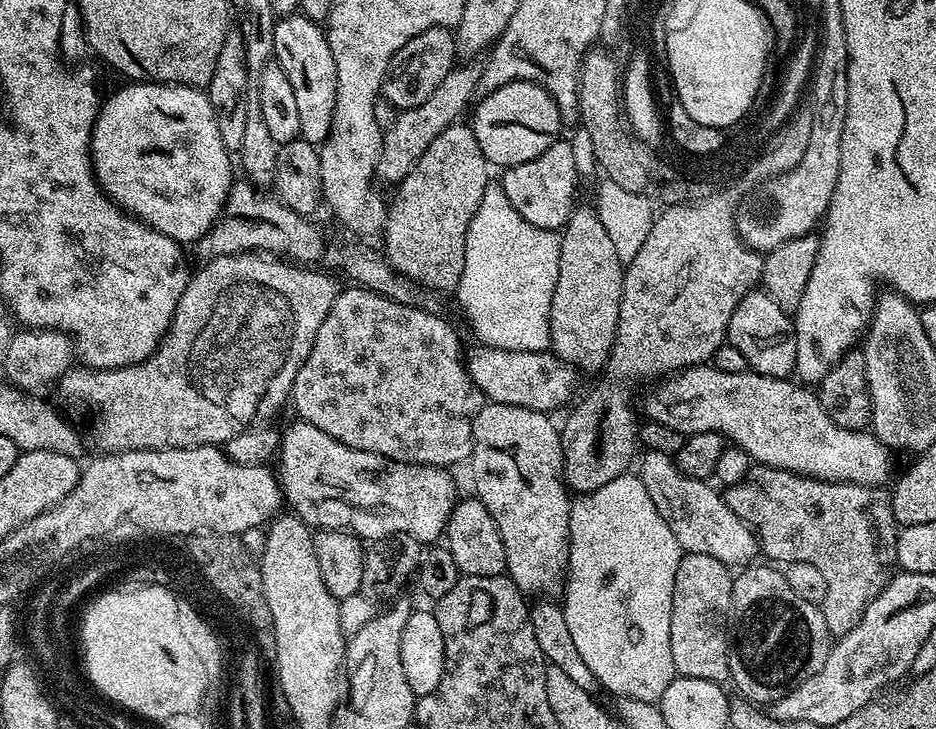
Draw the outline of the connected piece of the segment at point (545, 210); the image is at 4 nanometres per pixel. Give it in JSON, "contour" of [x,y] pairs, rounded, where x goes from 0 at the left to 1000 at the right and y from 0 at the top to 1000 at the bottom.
{"contour":[[[610,191],[593,192],[591,198],[583,200],[583,206],[579,206],[579,211],[575,211],[575,217],[566,217],[566,222],[558,222],[538,230],[536,239],[538,239],[536,257],[541,272],[545,272],[545,283],[549,283],[549,288],[553,288],[553,294],[558,294],[558,299],[562,299],[562,305],[566,305],[566,310],[593,318],[601,314],[603,309],[607,306],[612,285],[618,280],[615,251],[621,251],[622,247],[620,235],[615,230],[615,204]]]}

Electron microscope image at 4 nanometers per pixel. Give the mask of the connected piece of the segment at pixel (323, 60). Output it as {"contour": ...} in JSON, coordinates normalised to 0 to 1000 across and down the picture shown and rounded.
{"contour":[[[324,19],[300,22],[293,36],[294,86],[301,91],[310,119],[314,123],[314,134],[318,150],[319,191],[335,199],[343,199],[353,184],[357,167],[357,140],[361,140],[361,91],[357,85],[357,74],[353,74],[353,58],[349,43],[339,29],[327,25]]]}

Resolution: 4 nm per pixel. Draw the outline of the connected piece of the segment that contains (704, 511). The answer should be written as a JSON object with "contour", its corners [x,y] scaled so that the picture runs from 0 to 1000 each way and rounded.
{"contour":[[[693,617],[687,623],[688,627],[686,627],[687,624],[683,627],[685,631],[684,643],[682,643],[686,667],[690,667],[690,678],[694,678],[694,689],[699,689],[699,694],[703,694],[703,705],[707,705],[707,711],[716,722],[720,738],[724,738],[728,753],[732,759],[759,760],[759,765],[767,765],[767,771],[779,776],[785,776],[785,774],[795,776],[807,770],[803,767],[810,763],[808,731],[787,702],[780,700],[780,694],[776,694],[772,679],[768,674],[765,676],[756,658],[743,658],[729,650],[729,645],[724,645],[722,632],[717,624]]]}

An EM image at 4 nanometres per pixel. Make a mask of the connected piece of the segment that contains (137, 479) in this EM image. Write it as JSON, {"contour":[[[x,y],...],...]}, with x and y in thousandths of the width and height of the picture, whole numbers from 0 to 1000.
{"contour":[[[230,609],[210,615],[149,615],[142,620],[121,620],[104,627],[104,631],[89,638],[85,658],[77,675],[64,691],[40,709],[45,730],[49,730],[49,735],[53,730],[56,735],[56,757],[64,749],[84,753],[89,742],[128,722],[136,708],[158,724],[178,726],[192,737],[210,731],[251,737],[268,724],[285,720],[301,697],[301,671],[292,643],[290,647],[288,641],[281,636],[255,636],[238,613]]]}

